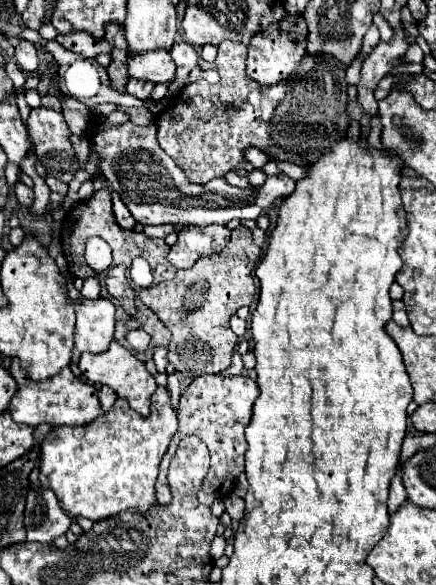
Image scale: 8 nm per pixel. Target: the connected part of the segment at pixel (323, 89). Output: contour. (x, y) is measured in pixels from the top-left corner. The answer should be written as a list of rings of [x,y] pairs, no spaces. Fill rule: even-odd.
[[[221,42],[219,54],[213,62],[201,60],[201,70],[217,70],[221,80],[217,84],[209,84],[205,80],[197,80],[183,90],[179,90],[169,104],[165,106],[157,118],[157,142],[163,152],[169,154],[175,164],[187,174],[187,178],[195,184],[207,184],[213,178],[225,176],[231,170],[237,170],[239,164],[245,162],[245,150],[249,146],[257,146],[273,160],[289,160],[297,166],[311,166],[323,152],[331,150],[349,128],[347,114],[347,82],[345,82],[345,66],[329,56],[305,56],[301,66],[291,74],[285,84],[277,86],[259,86],[245,74],[245,58],[247,46],[241,42]]]

